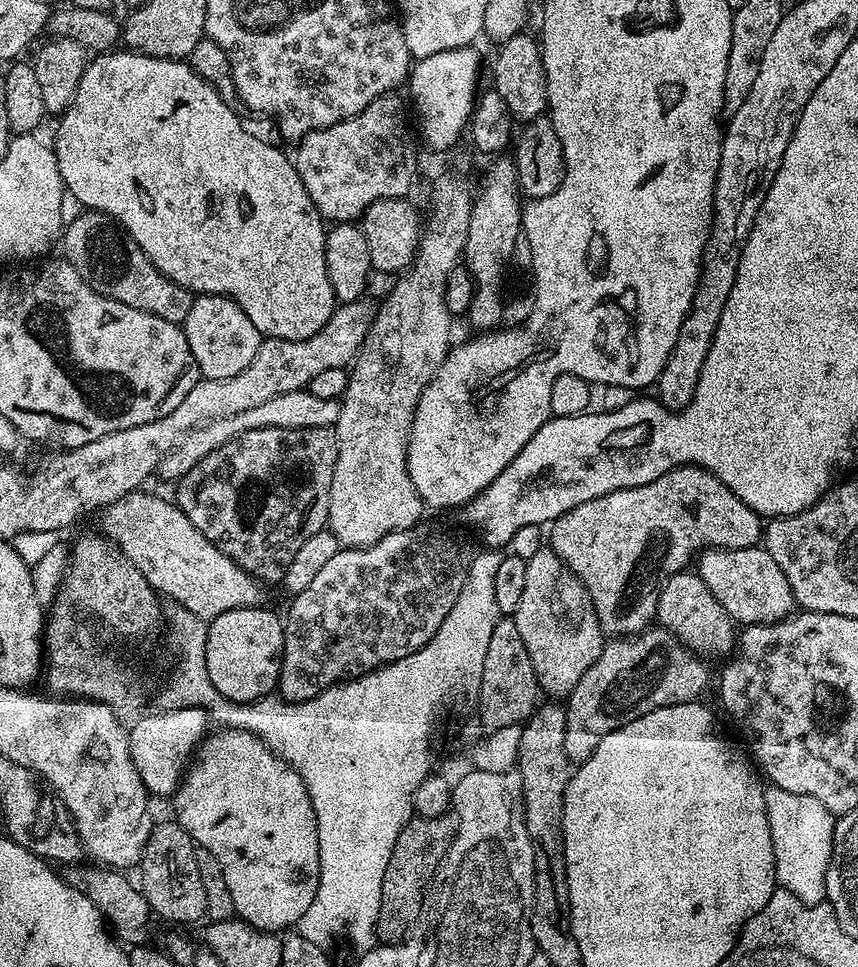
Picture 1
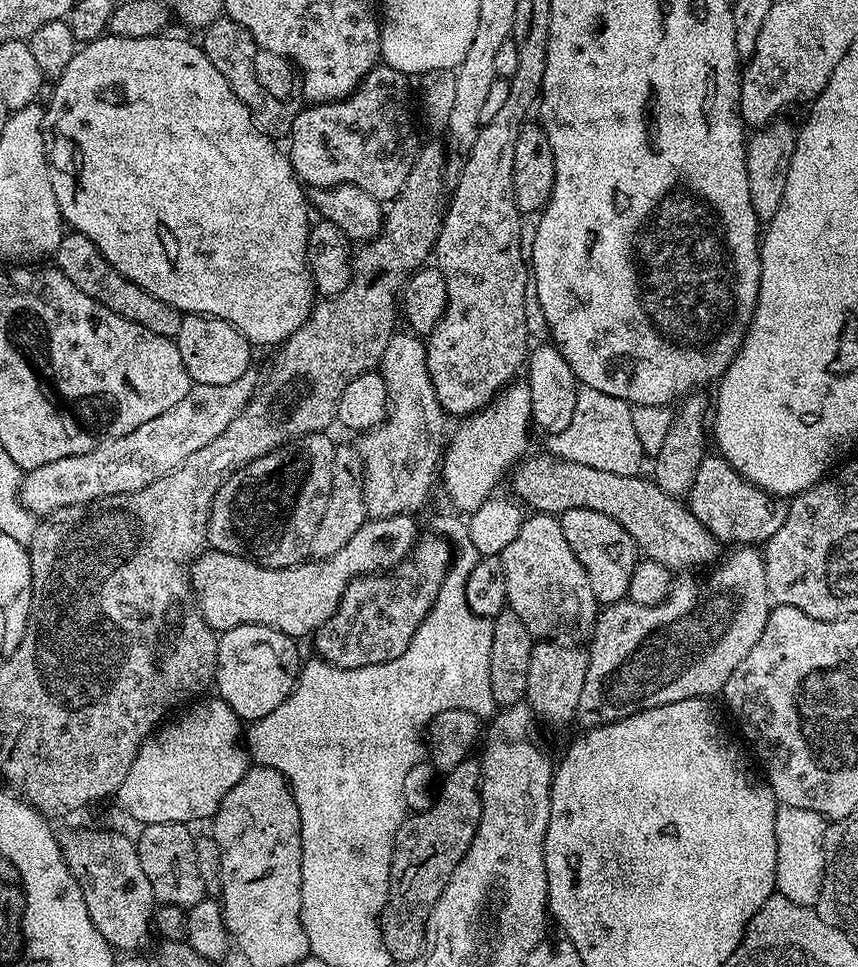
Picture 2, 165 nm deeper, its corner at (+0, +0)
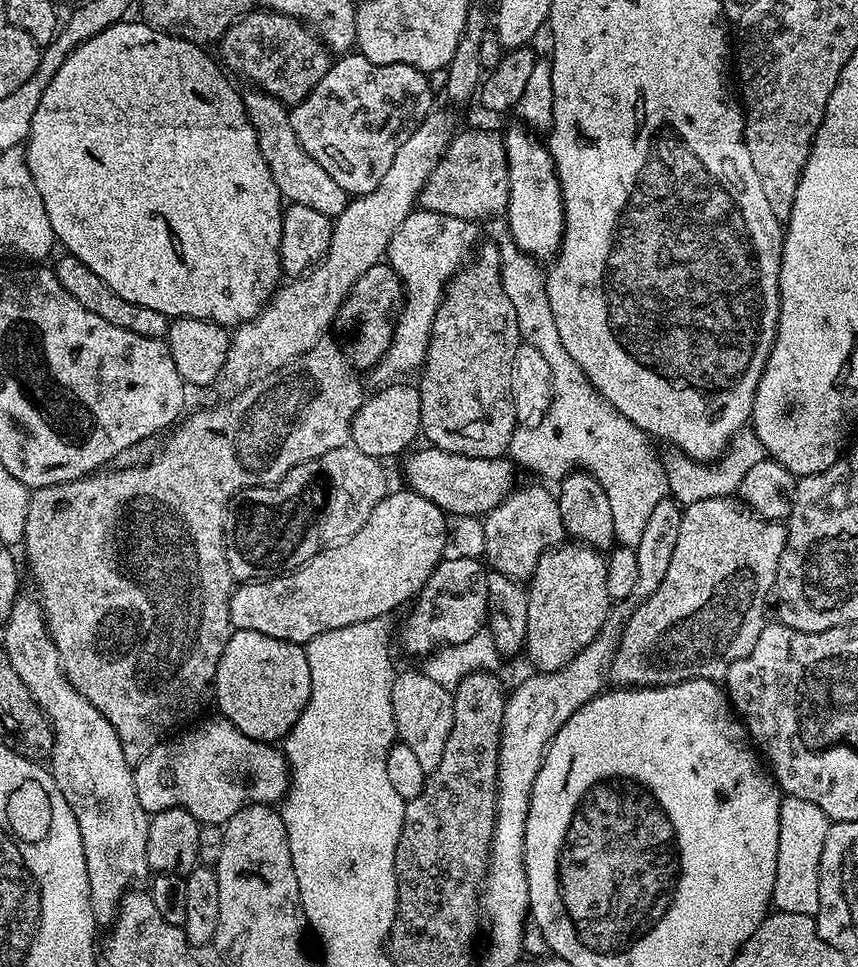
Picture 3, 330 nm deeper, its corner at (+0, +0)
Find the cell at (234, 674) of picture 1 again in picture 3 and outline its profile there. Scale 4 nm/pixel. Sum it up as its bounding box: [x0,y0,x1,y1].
[214,630,312,742]

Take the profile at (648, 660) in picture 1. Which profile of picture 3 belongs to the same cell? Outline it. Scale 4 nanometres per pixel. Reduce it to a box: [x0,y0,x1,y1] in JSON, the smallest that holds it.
[608,497,788,688]

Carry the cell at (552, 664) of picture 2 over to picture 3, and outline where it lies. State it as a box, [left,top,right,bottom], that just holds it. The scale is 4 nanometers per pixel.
[524,542,614,672]

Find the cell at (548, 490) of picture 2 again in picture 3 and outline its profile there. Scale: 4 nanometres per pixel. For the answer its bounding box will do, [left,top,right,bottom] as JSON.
[404,446,517,517]

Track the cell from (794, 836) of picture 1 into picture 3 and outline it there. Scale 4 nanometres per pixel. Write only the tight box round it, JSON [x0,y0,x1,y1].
[771,796,830,917]

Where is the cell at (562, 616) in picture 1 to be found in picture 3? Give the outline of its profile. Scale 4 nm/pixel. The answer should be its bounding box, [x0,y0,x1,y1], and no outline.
[482,484,566,582]

